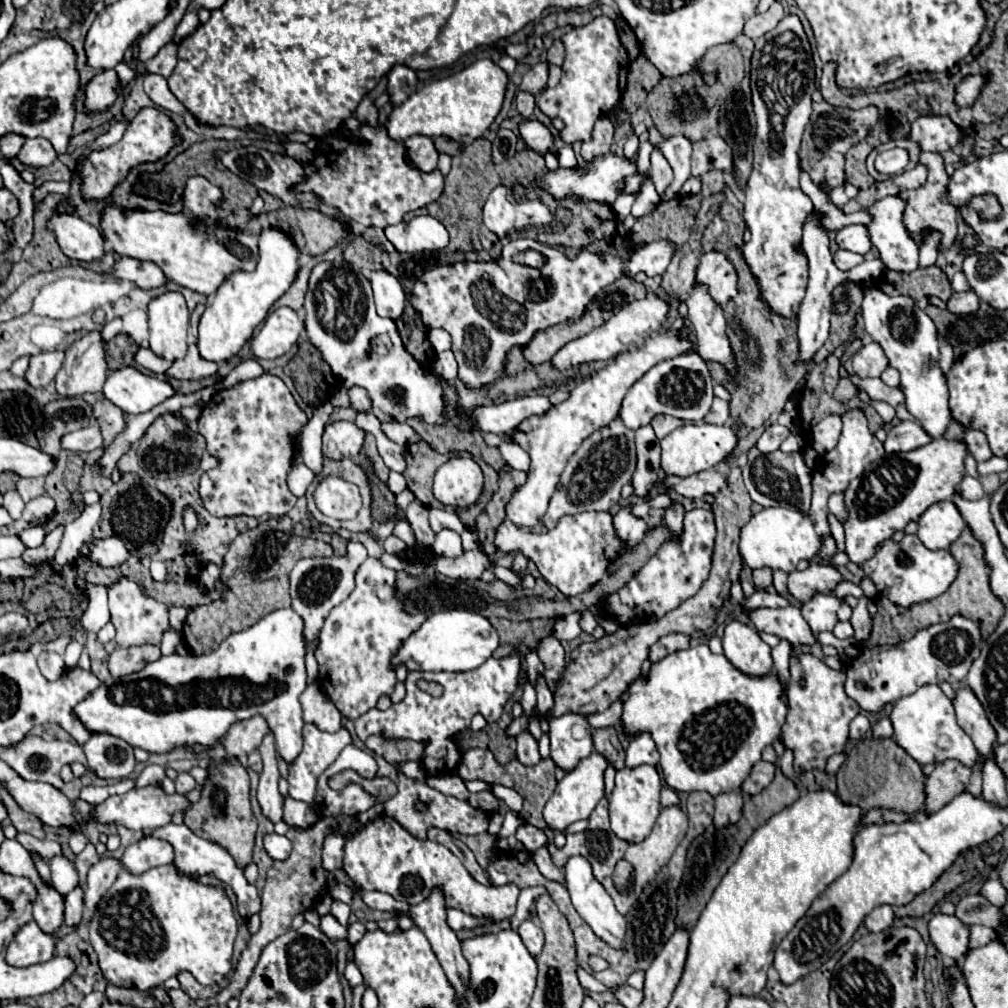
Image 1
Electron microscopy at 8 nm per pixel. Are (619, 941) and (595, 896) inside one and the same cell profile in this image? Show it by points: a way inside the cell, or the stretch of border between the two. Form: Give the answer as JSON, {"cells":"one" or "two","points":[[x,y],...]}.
{"cells":"one","points":[[621,939]]}

